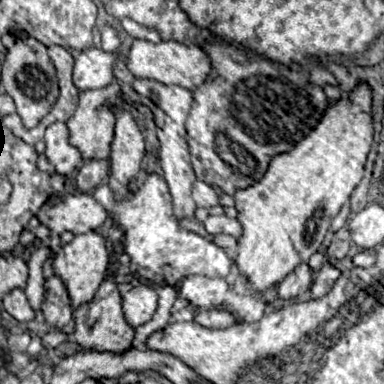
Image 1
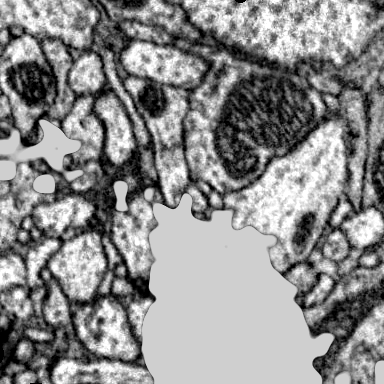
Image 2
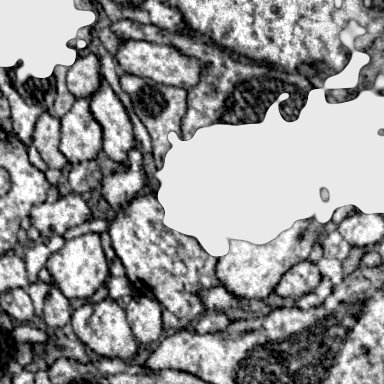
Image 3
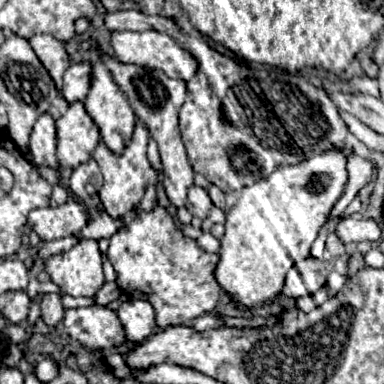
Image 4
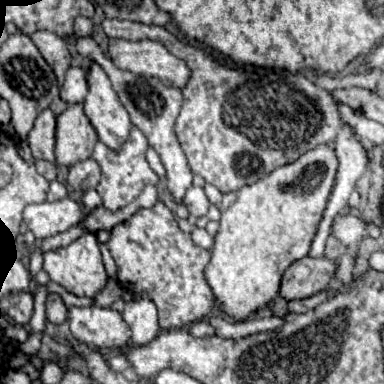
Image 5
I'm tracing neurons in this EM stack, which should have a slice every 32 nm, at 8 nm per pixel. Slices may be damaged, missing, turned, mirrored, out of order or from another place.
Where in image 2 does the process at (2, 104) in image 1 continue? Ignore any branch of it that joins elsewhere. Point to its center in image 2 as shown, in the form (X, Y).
(2, 106)

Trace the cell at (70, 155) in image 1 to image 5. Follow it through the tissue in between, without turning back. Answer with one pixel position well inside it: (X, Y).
(41, 141)

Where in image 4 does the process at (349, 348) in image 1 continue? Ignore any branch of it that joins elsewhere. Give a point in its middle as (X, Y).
(338, 357)

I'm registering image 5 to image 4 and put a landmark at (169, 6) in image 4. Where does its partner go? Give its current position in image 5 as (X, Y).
(165, 15)

